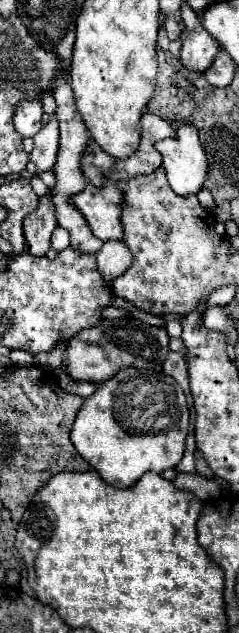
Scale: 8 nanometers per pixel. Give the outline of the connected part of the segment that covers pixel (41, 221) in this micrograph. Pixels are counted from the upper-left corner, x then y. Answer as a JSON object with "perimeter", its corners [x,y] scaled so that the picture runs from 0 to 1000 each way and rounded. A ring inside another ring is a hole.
{"perimeter":[[[192,306],[167,313],[167,325],[100,344],[100,398],[184,404],[209,392],[209,373],[234,357],[226,325],[209,322],[209,306]]]}

